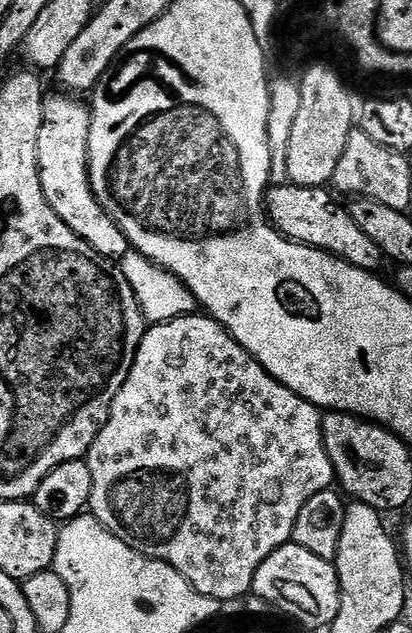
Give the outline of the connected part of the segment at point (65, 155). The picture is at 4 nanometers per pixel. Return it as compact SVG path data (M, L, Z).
M49 96L45 100L42 131L38 131L38 163L46 203L50 203L50 207L58 211L58 219L62 219L62 223L66 223L74 235L86 239L94 251L109 259L125 257L130 251L126 235L112 222L112 216L96 202L88 178L88 140L92 122L89 106L85 102L83 105L80 102L83 100L75 96L64 96L68 97Z

